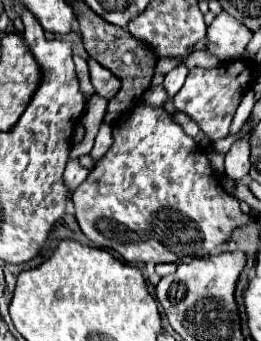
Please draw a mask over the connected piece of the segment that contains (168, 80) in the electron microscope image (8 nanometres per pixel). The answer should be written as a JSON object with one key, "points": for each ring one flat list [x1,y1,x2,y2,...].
{"points":[[179,64,177,68,173,68,173,70,165,76,163,86,165,86,165,90,167,90,167,94,169,94,171,98,181,90,181,86,183,86,183,82,185,82,187,74,189,74,187,66,185,66,185,64]]}

